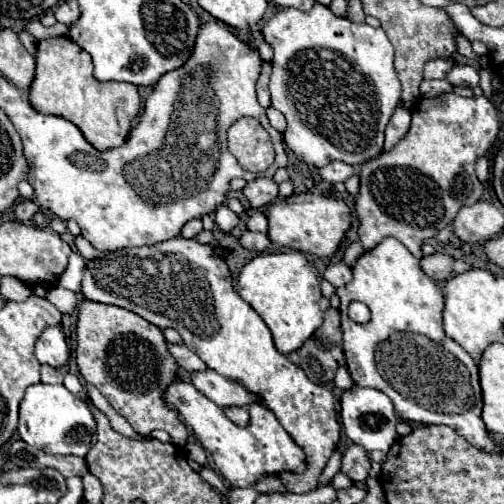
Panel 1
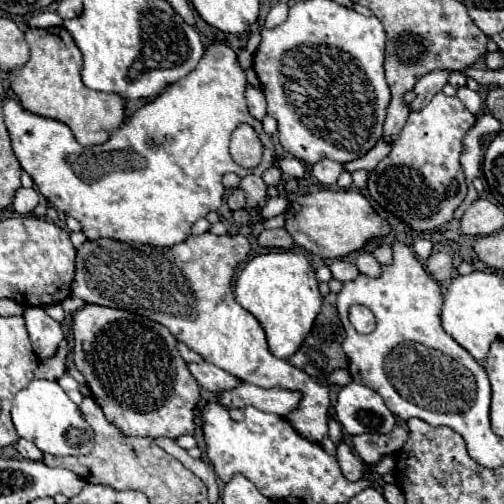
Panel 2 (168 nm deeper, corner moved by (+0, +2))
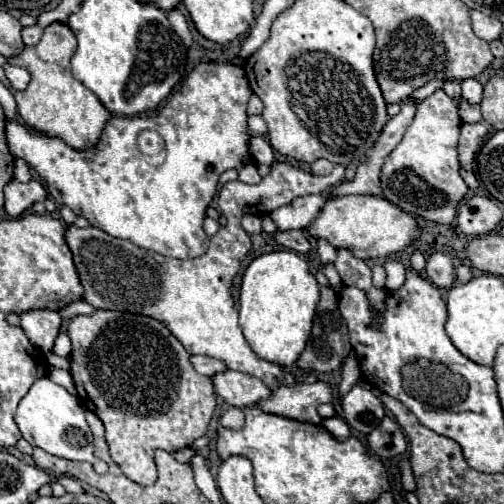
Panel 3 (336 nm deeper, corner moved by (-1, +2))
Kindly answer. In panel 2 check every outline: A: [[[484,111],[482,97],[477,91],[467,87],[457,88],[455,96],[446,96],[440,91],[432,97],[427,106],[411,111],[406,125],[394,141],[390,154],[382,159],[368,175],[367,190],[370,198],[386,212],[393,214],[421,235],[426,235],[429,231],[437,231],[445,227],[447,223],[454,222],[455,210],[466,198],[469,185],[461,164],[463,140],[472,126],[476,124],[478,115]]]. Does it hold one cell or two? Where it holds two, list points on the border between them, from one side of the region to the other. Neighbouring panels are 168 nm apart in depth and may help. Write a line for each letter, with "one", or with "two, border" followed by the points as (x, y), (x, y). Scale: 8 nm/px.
A: two, border (455, 96), (465, 106), (476, 117)

